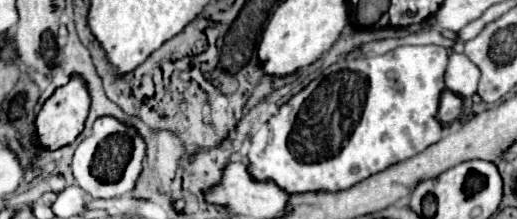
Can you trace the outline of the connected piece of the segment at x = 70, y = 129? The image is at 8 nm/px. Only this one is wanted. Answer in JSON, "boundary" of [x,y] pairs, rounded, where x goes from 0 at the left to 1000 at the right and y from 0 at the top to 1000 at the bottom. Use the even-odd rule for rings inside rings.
{"boundary":[[[141,352],[130,388],[114,397],[79,489],[72,543],[68,543],[68,616],[72,616],[72,671],[79,671],[83,689],[110,689],[114,671],[126,671],[133,653],[141,653],[153,607],[161,598],[161,562],[168,543],[168,507],[172,507],[172,425],[164,379],[153,352]]]}

